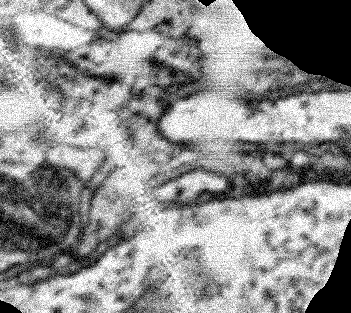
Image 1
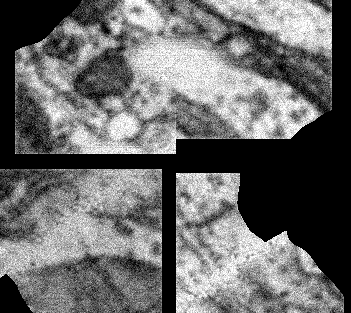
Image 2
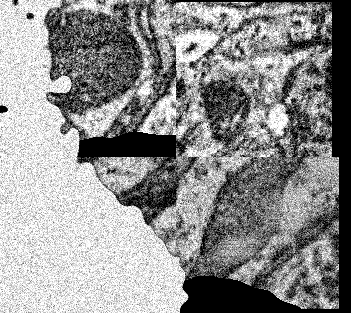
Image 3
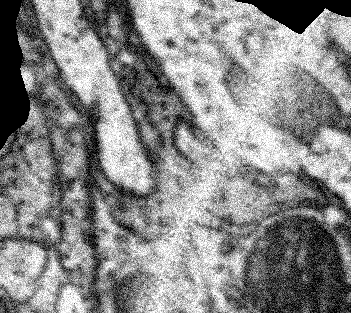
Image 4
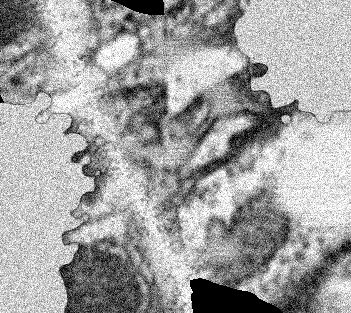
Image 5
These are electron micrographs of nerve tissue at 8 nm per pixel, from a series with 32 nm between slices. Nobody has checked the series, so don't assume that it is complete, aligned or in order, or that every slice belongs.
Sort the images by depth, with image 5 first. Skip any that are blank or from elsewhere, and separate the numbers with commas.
5, 1, 4, 3, 2

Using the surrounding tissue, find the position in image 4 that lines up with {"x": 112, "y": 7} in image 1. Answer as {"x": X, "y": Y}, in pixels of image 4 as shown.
{"x": 25, "y": 268}

